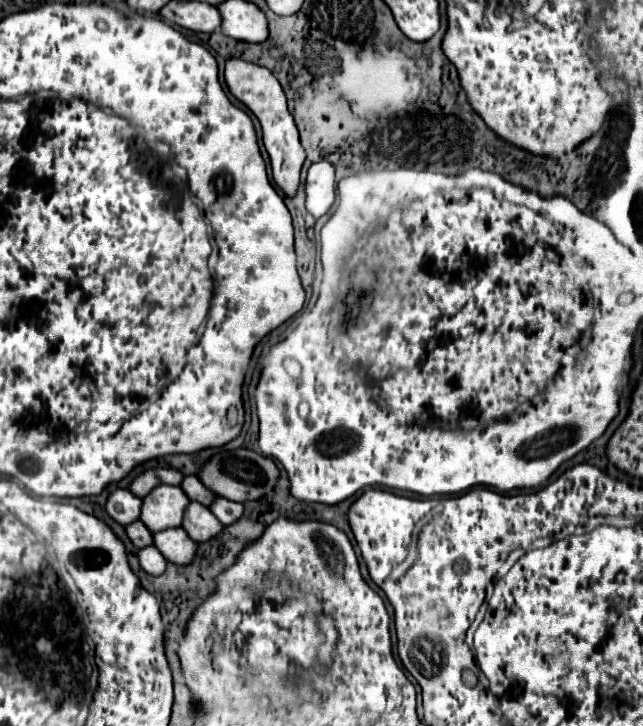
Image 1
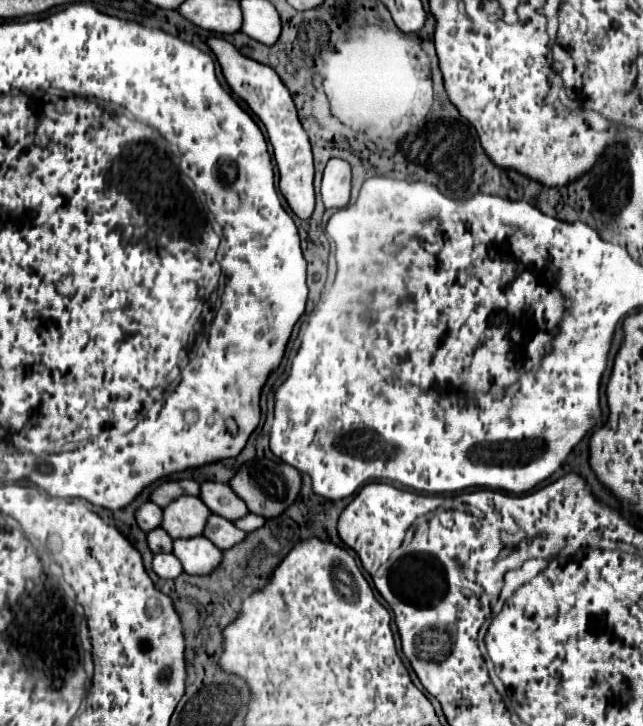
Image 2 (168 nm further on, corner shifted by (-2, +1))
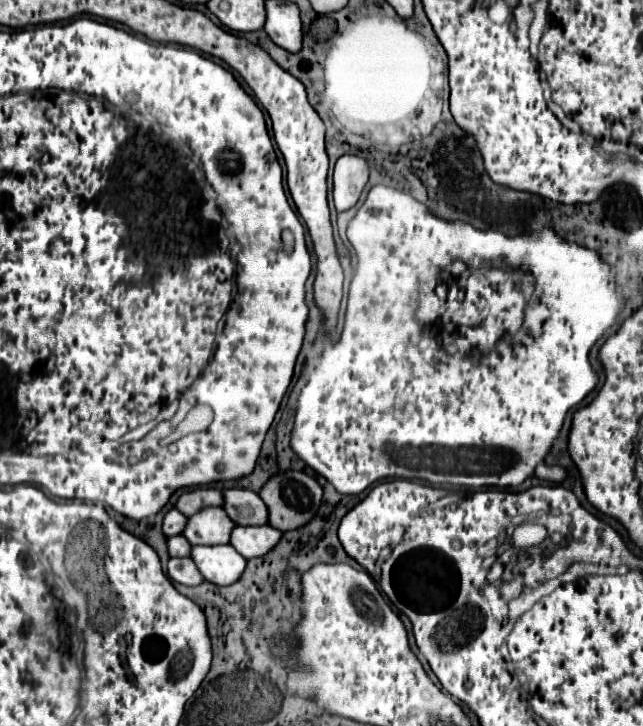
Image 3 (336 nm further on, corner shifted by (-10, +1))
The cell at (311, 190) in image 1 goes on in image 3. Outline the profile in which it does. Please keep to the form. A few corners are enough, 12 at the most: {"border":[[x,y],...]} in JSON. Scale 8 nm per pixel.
{"border":[[342,155],[334,167],[334,205],[354,207],[368,181],[362,157]]}

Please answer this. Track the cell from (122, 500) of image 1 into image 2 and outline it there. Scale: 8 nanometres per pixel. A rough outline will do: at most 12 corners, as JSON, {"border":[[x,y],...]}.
{"border":[[148,501],[136,511],[146,533],[162,525],[162,509]]}

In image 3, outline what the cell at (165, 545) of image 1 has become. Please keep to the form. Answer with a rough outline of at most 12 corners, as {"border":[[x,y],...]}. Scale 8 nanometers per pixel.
{"border":[[232,545],[192,547],[190,557],[214,585],[232,585],[246,559]]}

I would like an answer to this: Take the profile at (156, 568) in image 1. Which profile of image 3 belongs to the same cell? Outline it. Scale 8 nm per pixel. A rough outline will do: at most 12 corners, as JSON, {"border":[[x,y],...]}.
{"border":[[172,557],[168,577],[182,585],[204,581],[190,557]]}

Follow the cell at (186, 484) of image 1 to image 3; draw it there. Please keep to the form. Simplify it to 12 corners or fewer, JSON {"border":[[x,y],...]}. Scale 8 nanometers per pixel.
{"border":[[226,489],[224,511],[236,525],[266,525],[264,501]]}

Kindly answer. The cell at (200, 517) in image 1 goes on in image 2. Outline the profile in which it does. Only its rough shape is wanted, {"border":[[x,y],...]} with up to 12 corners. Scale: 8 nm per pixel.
{"border":[[212,515],[204,537],[218,549],[242,543],[246,531]]}

